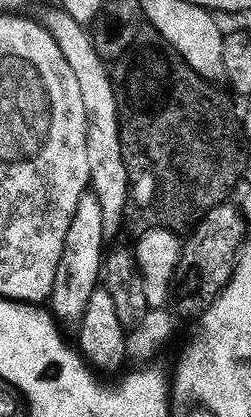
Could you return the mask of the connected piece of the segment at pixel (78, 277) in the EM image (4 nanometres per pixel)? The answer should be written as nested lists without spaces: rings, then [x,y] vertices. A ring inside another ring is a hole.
[[[88,189],[83,192],[81,201],[77,201],[77,213],[73,213],[73,221],[69,221],[69,229],[65,233],[65,241],[61,249],[61,261],[57,261],[57,273],[53,277],[53,289],[49,296],[49,310],[60,324],[78,324],[79,318],[85,313],[85,305],[89,305],[89,297],[101,283],[103,256],[105,254],[105,236],[101,225],[101,205],[97,205],[97,195]]]

